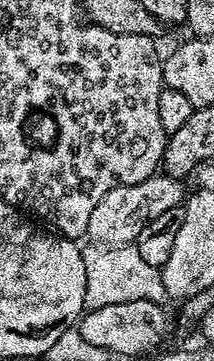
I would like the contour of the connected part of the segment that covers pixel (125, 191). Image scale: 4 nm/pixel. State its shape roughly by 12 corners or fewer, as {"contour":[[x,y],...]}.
{"contour":[[183,179],[119,184],[94,206],[87,239],[135,245],[144,227],[185,203]]}

